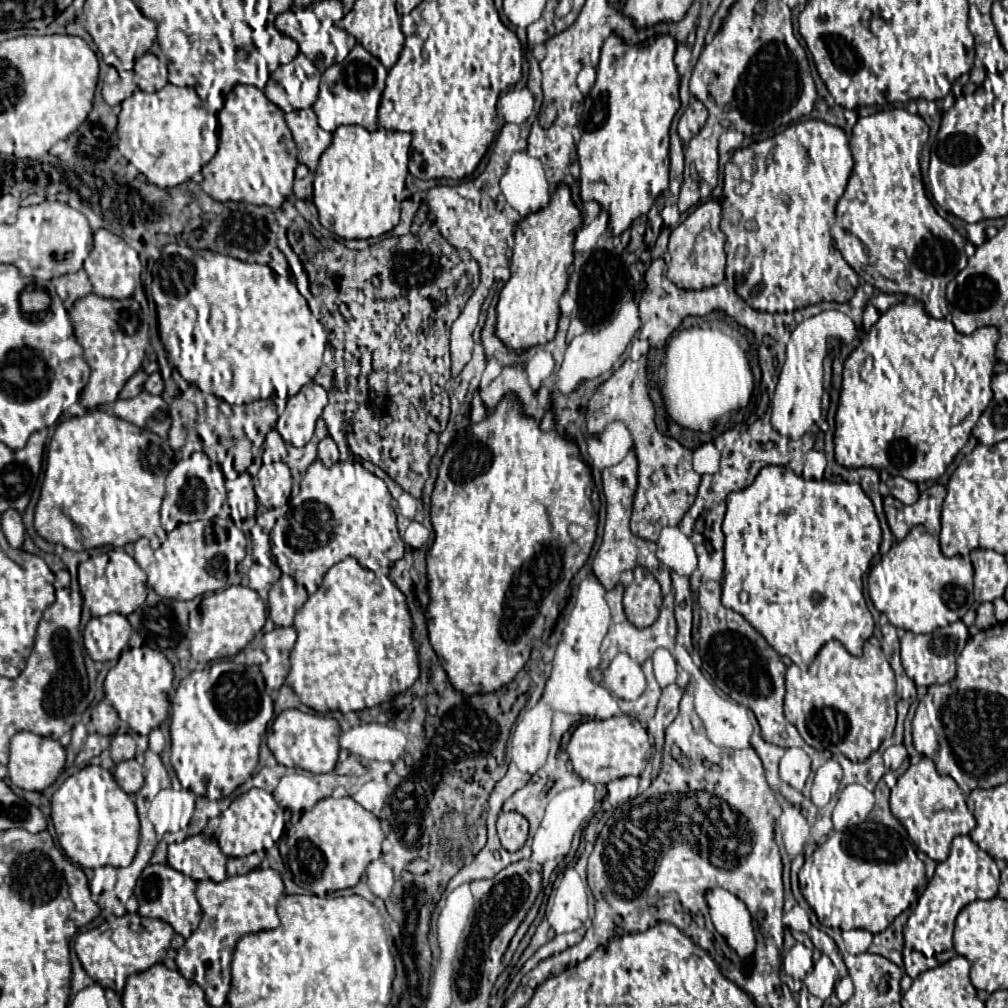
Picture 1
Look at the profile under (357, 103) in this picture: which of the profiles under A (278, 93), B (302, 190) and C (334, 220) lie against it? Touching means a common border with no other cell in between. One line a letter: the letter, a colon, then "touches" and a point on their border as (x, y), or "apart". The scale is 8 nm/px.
A: touches (318, 89)
B: apart
C: touches (356, 124)

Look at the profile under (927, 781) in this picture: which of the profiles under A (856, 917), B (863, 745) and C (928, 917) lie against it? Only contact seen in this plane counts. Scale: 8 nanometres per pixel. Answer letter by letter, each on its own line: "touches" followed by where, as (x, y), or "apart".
A: touches (912, 843)
B: apart
C: touches (950, 847)

